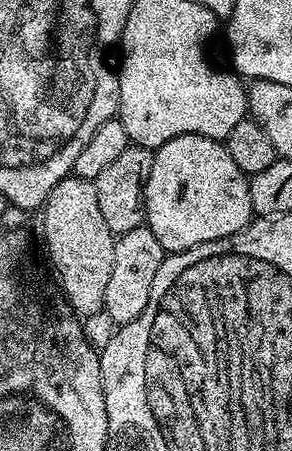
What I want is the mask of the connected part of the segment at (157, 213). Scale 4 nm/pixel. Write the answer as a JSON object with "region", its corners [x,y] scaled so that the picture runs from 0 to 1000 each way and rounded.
{"region":[[[651,293],[527,330],[524,368],[507,377],[490,410],[490,466],[500,503],[524,510],[562,561],[630,559],[678,541],[812,519],[860,494],[866,472],[853,448],[853,392],[818,375],[812,359],[798,359],[753,313]]]}

